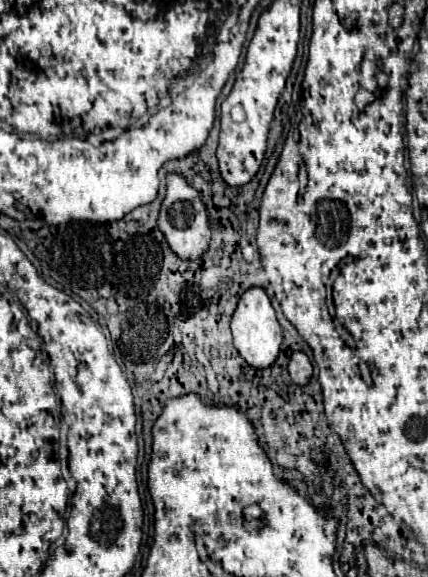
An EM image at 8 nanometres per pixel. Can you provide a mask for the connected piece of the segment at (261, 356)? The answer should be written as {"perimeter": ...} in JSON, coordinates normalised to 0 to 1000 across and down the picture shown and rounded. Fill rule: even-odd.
{"perimeter":[[[586,497],[563,511],[558,529],[554,529],[554,536],[544,542],[544,553],[540,553],[540,574],[544,574],[554,608],[563,612],[563,619],[586,636],[619,640],[633,629],[643,629],[643,622],[652,619],[657,591],[661,591],[661,570],[647,556],[643,536],[638,536],[638,529],[633,529],[614,497]]]}

